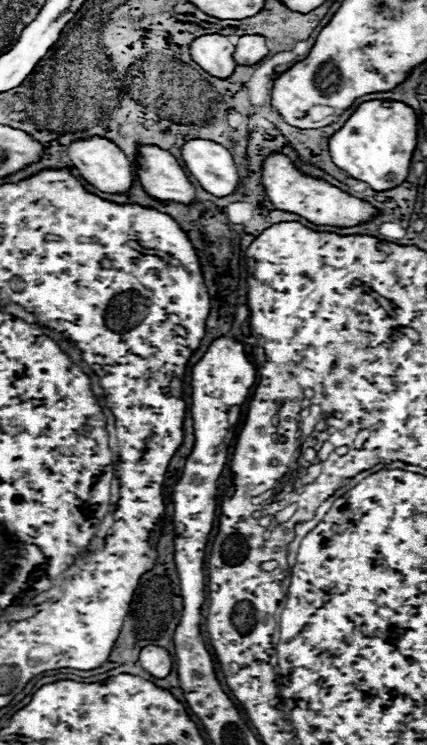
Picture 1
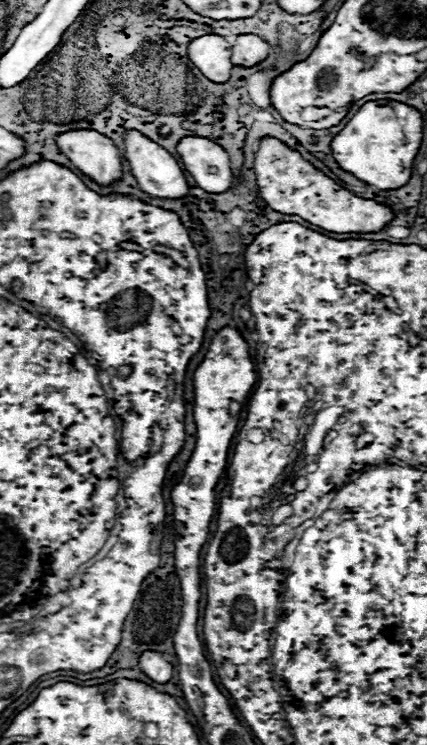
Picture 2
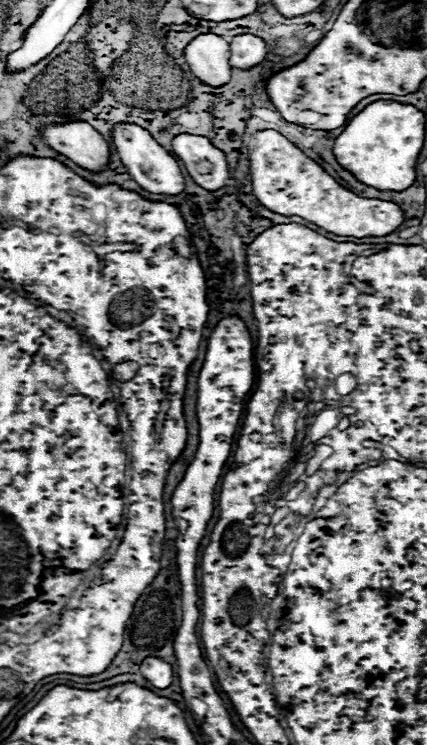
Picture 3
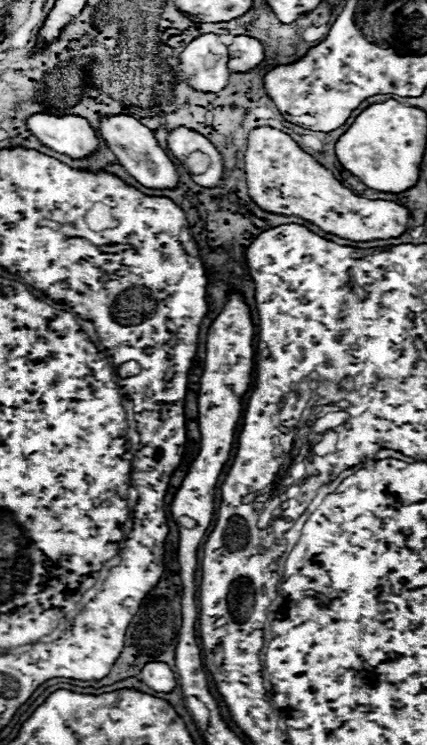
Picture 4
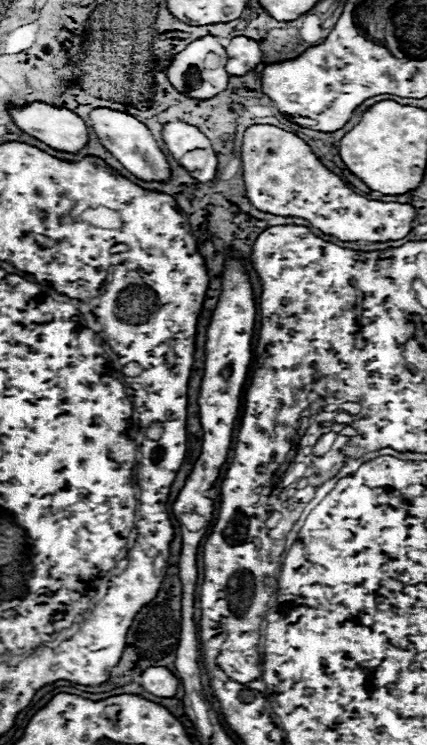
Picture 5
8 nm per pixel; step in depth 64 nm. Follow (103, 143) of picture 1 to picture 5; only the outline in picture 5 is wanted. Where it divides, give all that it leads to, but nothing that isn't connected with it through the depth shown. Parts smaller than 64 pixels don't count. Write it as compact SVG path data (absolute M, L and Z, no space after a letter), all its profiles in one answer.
M32 102L32 104L26 104L26 106L8 104L6 110L22 132L38 138L40 142L48 144L50 148L76 154L86 144L86 124L72 110L66 110L62 106L52 106L52 104L46 104L46 102Z

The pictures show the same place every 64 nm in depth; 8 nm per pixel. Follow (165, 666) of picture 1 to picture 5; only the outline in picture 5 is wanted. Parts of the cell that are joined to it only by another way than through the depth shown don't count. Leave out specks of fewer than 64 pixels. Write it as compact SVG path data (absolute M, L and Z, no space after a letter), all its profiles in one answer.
M152 666L142 672L140 684L154 696L172 698L178 690L178 678L164 666Z

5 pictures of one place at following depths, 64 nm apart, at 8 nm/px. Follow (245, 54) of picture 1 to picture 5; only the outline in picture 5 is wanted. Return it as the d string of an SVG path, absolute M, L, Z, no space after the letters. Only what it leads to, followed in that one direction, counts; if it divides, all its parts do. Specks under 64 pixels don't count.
M246 36L232 38L230 44L226 46L226 54L228 54L226 70L230 76L248 74L262 58L258 42L254 42L252 38L246 38Z

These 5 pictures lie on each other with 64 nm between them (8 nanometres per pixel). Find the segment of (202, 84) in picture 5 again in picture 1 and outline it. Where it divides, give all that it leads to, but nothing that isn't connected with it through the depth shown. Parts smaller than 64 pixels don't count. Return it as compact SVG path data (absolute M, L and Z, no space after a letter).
M206 34L190 44L192 60L214 78L232 76L232 70L236 68L232 54L234 44L230 44L228 38L220 34Z

